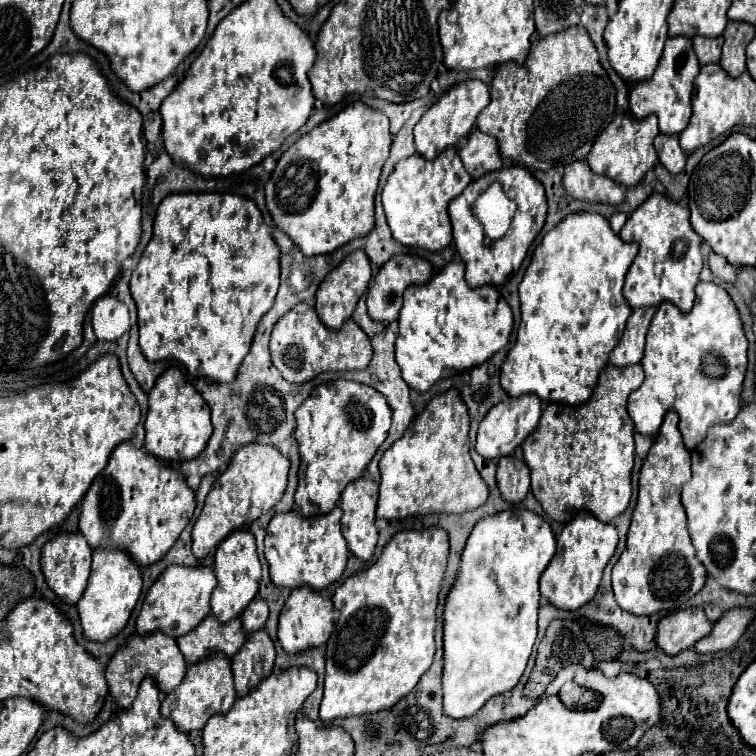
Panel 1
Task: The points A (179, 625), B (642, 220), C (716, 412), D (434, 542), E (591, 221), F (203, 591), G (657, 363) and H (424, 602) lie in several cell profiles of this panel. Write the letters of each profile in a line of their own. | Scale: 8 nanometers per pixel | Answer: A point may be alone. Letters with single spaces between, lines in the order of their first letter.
A F
B
C G
D H
E

